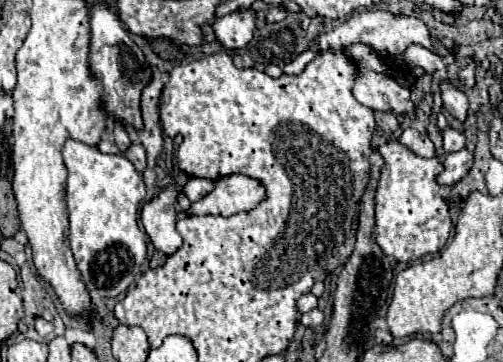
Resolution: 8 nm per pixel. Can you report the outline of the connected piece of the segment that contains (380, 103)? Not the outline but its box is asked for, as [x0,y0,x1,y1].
[352,67,414,119]

